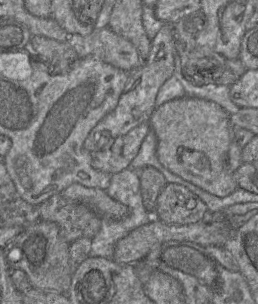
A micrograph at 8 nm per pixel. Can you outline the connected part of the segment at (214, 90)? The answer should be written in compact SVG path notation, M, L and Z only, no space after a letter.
M181 73L183 79L177 79L184 87L187 97L199 98L212 101L220 105L229 115L236 114L241 109L230 99L230 87L227 85L217 85L213 81L208 81L206 76L196 73L199 82L191 82Z

